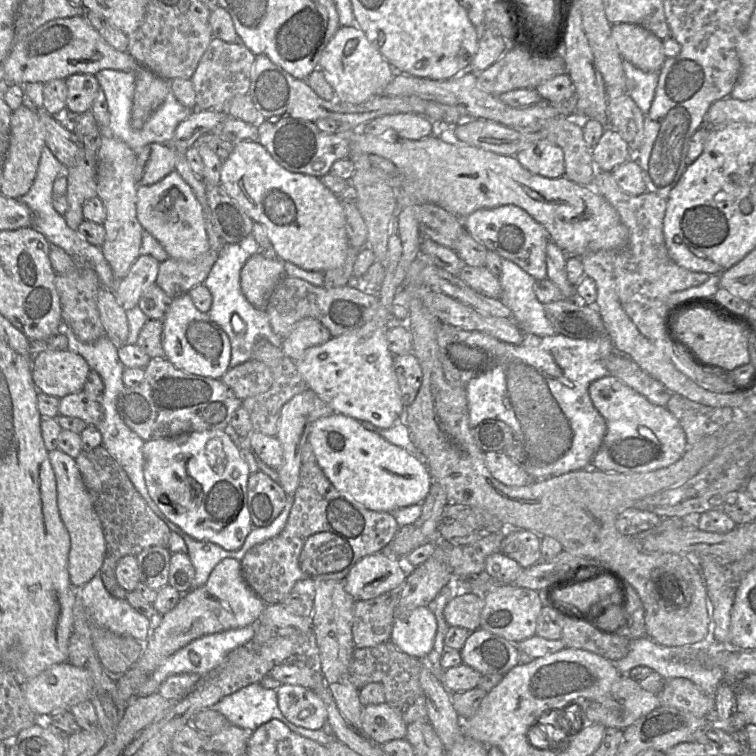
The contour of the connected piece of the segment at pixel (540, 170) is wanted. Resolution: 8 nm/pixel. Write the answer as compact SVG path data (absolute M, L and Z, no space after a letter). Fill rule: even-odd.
M547 139L526 146L515 157L524 168L534 174L551 179L565 175L563 150Z

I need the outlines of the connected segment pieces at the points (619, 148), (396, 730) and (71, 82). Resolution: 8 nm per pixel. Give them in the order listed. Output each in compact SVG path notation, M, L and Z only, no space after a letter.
M611 126L605 128L599 142L591 149L591 155L597 169L609 172L633 158L625 140Z
M386 702L363 706L361 721L361 733L375 744L405 738L407 724Z
M74 74L66 79L67 111L82 114L91 111L92 104L101 89L97 78L92 74Z

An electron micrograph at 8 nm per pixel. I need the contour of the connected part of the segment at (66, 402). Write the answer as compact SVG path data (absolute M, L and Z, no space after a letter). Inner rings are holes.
M82 390L60 398L59 414L82 419L88 426L97 426L102 419L100 402Z

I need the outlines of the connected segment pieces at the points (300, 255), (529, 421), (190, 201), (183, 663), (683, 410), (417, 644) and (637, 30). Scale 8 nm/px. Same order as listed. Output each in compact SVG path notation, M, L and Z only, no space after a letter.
M245 140L234 143L233 151L223 161L220 183L254 222L265 227L277 258L293 263L304 270L318 272L335 269L344 264L350 243L345 227L342 201L325 187L318 177L288 171L257 140Z
M501 258L501 266L501 274L498 277L502 288L500 300L511 310L517 326L525 333L525 339L512 349L512 353L504 362L471 379L467 384L469 425L474 429L486 419L501 420L508 424L525 451L525 460L521 466L533 480L591 468L593 456L606 434L607 424L593 405L588 388L593 381L609 375L606 358L614 350L612 339L572 339L556 334L545 315L544 305L536 297L536 279L506 258Z
M175 170L155 184L138 187L137 218L143 229L158 240L170 258L189 261L210 249L205 210L190 185Z
M253 623L241 628L204 635L191 641L169 656L152 672L138 690L138 695L146 697L158 692L159 686L162 682L171 675L184 673L194 673L200 676L207 675L209 672L218 667L229 653L248 643L255 635L255 631L256 624Z
M672 394L666 408L680 422L688 446L723 428L734 418L734 409L731 407L707 406L679 394Z
M428 606L399 613L393 620L390 641L402 652L424 659L432 650L437 620Z
M633 23L611 24L612 36L623 60L647 72L659 72L666 60L663 41Z

